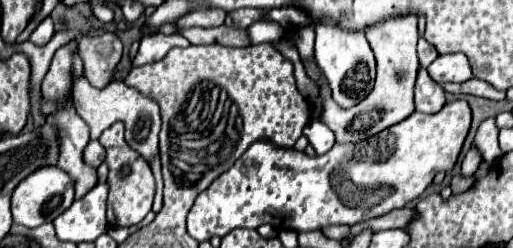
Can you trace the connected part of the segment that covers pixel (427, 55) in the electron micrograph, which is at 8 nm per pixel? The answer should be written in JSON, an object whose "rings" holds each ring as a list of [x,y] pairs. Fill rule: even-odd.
{"rings":[[[423,37],[419,39],[419,47],[417,47],[417,51],[419,51],[419,61],[421,61],[421,67],[427,68],[429,63],[437,57],[437,51],[435,51],[435,47],[431,47]]]}

